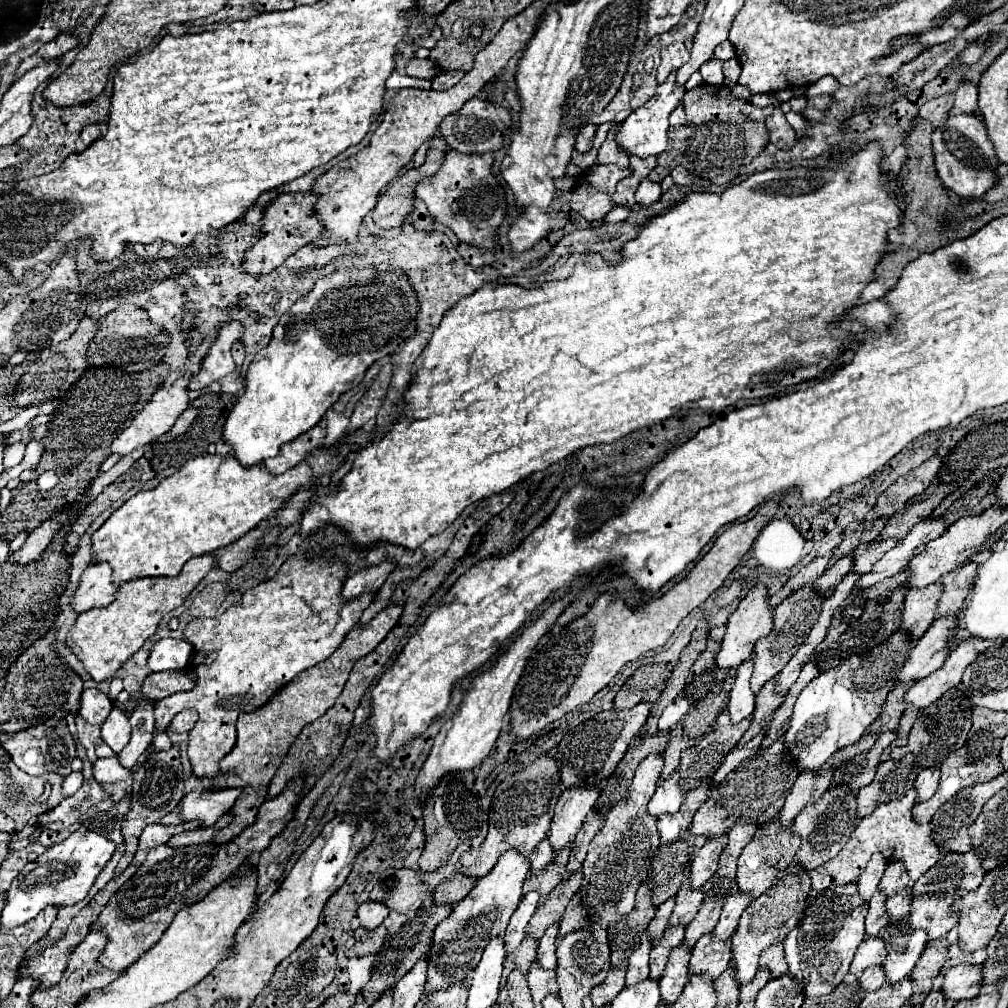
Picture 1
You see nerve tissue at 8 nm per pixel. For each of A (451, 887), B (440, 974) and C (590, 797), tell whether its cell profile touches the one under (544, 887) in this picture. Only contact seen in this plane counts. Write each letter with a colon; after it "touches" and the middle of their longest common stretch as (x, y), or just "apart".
A: apart
B: touches (524, 882)
C: touches (564, 848)

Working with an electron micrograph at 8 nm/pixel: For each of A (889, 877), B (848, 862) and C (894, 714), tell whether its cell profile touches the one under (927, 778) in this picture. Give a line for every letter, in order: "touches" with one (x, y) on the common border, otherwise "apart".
A: apart
B: touches (916, 793)
C: apart

